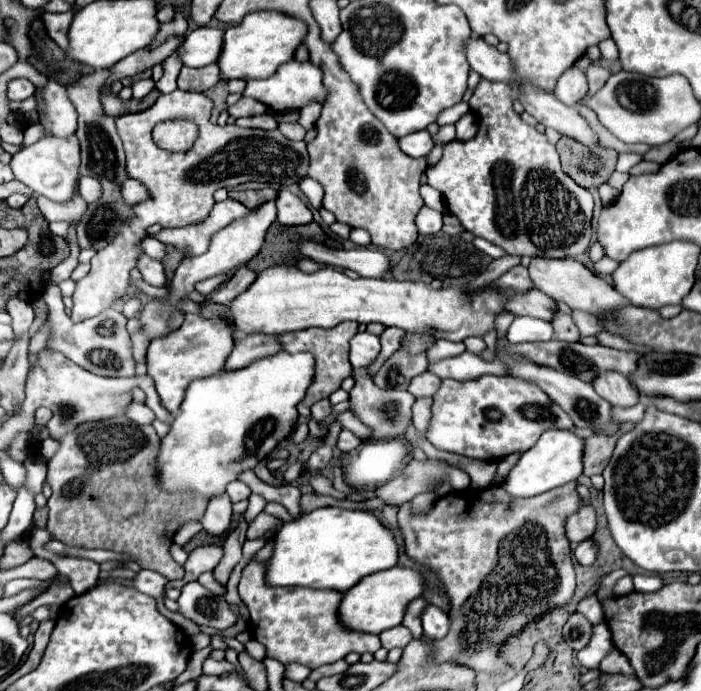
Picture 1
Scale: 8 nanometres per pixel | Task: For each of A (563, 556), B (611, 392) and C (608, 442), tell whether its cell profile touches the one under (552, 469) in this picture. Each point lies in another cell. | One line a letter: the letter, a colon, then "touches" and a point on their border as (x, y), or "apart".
A: touches (534, 495)
B: apart
C: touches (582, 456)

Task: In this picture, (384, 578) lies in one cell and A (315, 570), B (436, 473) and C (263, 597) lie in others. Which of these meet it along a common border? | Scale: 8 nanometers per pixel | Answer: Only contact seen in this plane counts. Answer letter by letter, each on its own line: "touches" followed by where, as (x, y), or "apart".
A: touches (367, 575)
B: apart
C: touches (347, 627)

